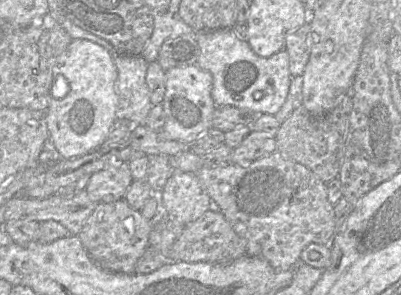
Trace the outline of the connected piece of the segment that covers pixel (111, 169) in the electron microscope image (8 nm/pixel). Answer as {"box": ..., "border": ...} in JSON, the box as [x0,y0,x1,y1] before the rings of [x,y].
{"box":[85,162,132,203],"border":[[[112,162],[92,174],[85,189],[97,203],[109,203],[123,199],[132,181],[127,162]]]}

